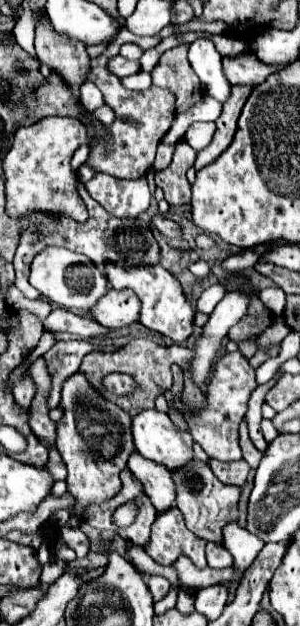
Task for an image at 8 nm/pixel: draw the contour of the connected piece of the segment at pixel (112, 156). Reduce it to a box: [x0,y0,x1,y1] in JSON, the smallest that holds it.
[86,34,176,178]

